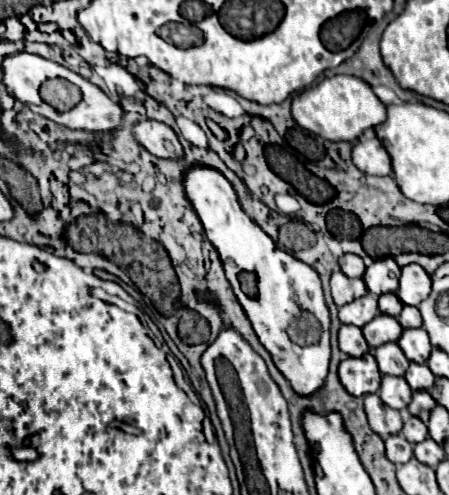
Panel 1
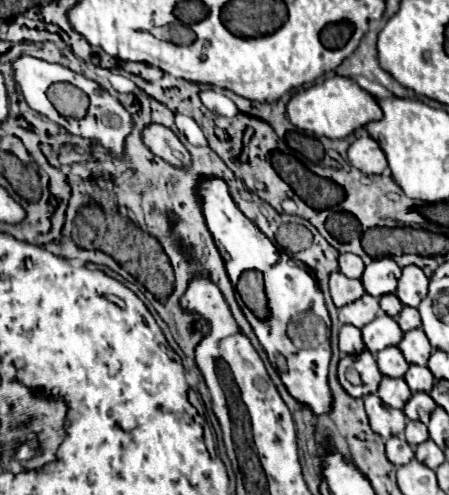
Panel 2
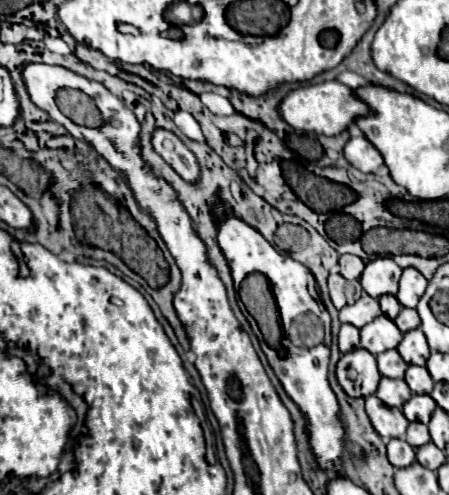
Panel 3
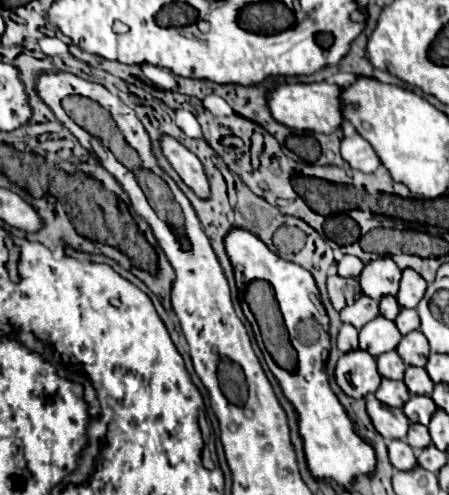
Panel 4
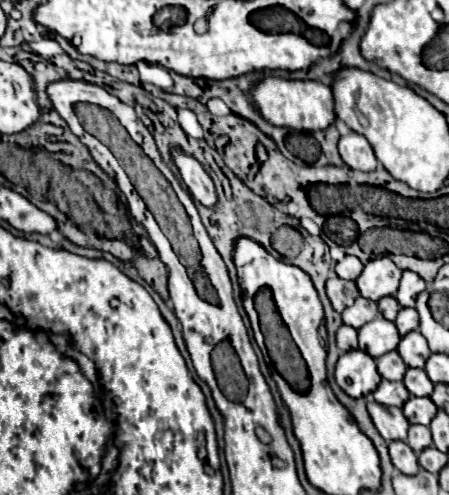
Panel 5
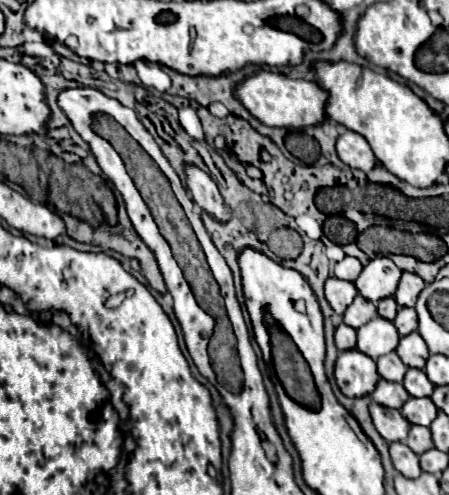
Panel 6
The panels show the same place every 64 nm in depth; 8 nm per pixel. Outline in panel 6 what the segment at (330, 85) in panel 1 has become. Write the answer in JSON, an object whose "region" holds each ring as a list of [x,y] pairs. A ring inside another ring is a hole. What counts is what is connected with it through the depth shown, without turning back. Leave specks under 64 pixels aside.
{"region":[[[254,72],[246,76],[234,90],[240,104],[262,124],[266,126],[278,126],[278,128],[306,128],[312,124],[322,124],[326,120],[324,104],[326,104],[326,92],[318,88],[316,82],[308,80],[292,80],[278,72]]]}

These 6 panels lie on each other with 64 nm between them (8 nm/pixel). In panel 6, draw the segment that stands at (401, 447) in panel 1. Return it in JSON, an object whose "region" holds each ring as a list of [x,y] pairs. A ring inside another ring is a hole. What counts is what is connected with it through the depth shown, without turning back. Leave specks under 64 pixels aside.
{"region":[[[392,442],[390,444],[390,456],[394,462],[394,468],[404,474],[406,478],[418,478],[422,474],[418,456],[402,442]]]}

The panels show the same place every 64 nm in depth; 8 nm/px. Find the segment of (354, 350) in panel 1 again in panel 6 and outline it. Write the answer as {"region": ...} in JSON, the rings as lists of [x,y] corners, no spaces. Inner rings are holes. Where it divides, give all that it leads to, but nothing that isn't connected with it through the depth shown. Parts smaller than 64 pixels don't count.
{"region":[[[340,324],[340,326],[336,328],[334,338],[336,338],[336,346],[338,346],[340,352],[342,352],[342,350],[352,350],[352,348],[356,348],[356,330],[350,328],[350,326],[346,326],[346,324]]]}

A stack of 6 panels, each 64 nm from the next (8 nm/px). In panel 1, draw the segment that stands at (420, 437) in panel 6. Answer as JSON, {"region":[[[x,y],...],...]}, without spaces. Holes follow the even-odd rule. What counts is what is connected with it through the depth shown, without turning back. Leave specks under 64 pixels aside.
{"region":[[[410,416],[410,418],[406,418],[406,422],[404,422],[402,434],[404,434],[404,438],[406,438],[410,444],[418,444],[418,442],[422,442],[422,440],[428,438],[428,428],[426,428],[426,424],[424,424],[422,420],[416,420],[414,416]]]}

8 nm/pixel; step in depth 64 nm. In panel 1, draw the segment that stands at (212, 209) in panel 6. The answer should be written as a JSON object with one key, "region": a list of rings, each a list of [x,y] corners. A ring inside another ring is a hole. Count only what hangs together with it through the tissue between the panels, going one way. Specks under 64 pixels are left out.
{"region":[[[156,120],[138,122],[134,126],[134,134],[136,134],[136,140],[150,154],[154,154],[158,158],[170,158],[170,160],[184,158],[184,150],[182,150],[178,136],[174,134],[174,130],[170,126],[166,126],[162,122],[156,122]]]}

